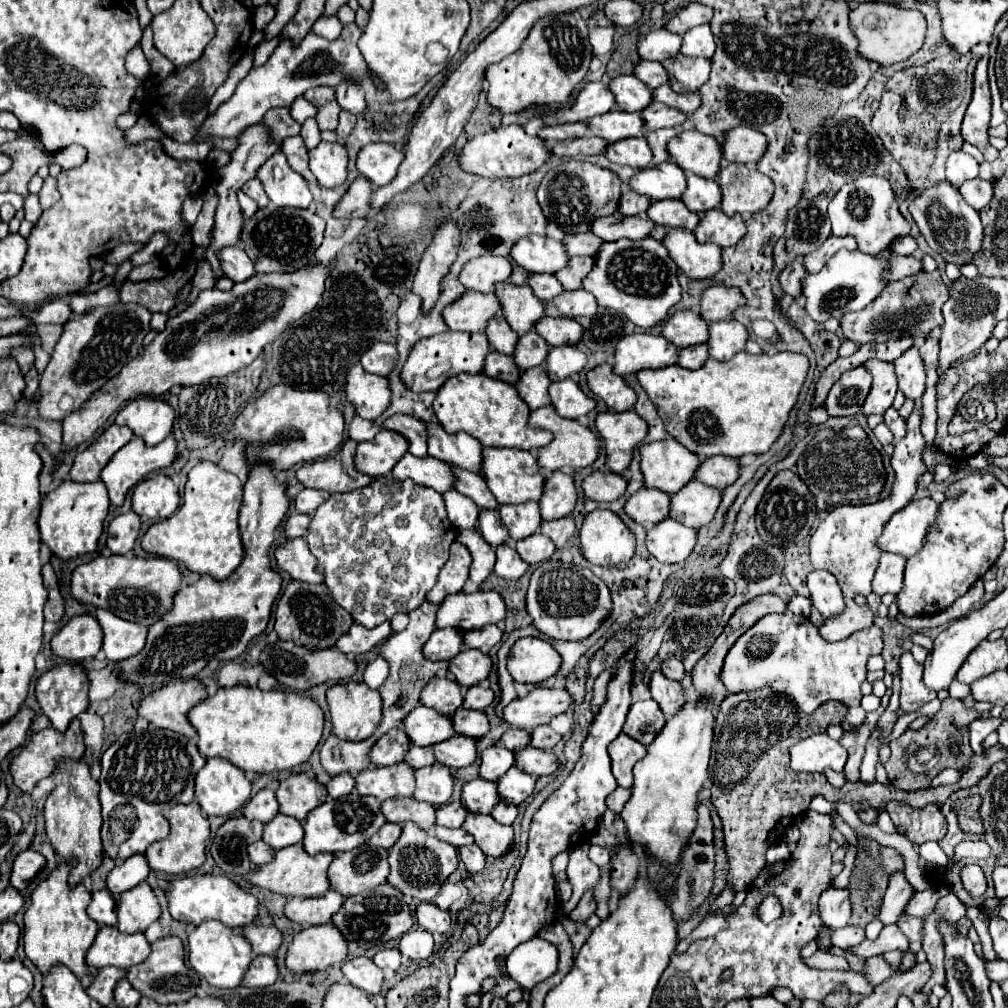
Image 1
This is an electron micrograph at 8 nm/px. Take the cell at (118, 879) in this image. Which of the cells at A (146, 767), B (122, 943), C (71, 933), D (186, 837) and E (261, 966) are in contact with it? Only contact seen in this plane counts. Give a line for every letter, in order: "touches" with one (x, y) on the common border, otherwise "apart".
A: touches (130, 856)
B: apart
C: apart
D: touches (147, 861)
E: apart

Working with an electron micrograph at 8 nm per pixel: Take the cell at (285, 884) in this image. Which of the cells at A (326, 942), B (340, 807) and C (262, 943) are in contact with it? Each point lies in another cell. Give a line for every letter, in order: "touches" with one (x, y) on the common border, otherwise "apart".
A: apart
B: touches (315, 854)
C: apart

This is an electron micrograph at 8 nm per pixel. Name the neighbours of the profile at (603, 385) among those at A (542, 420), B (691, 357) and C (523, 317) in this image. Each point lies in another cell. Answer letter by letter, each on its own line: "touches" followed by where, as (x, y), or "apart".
A: apart
B: apart
C: apart

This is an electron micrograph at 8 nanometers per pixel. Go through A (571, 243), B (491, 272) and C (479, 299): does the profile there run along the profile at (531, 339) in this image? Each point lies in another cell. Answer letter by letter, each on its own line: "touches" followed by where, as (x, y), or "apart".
A: apart
B: apart
C: apart

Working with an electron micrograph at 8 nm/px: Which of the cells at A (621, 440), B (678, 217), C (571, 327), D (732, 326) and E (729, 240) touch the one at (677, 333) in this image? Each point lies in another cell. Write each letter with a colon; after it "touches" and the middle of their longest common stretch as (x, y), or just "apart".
A: apart
B: apart
C: apart
D: touches (708, 334)
E: apart

